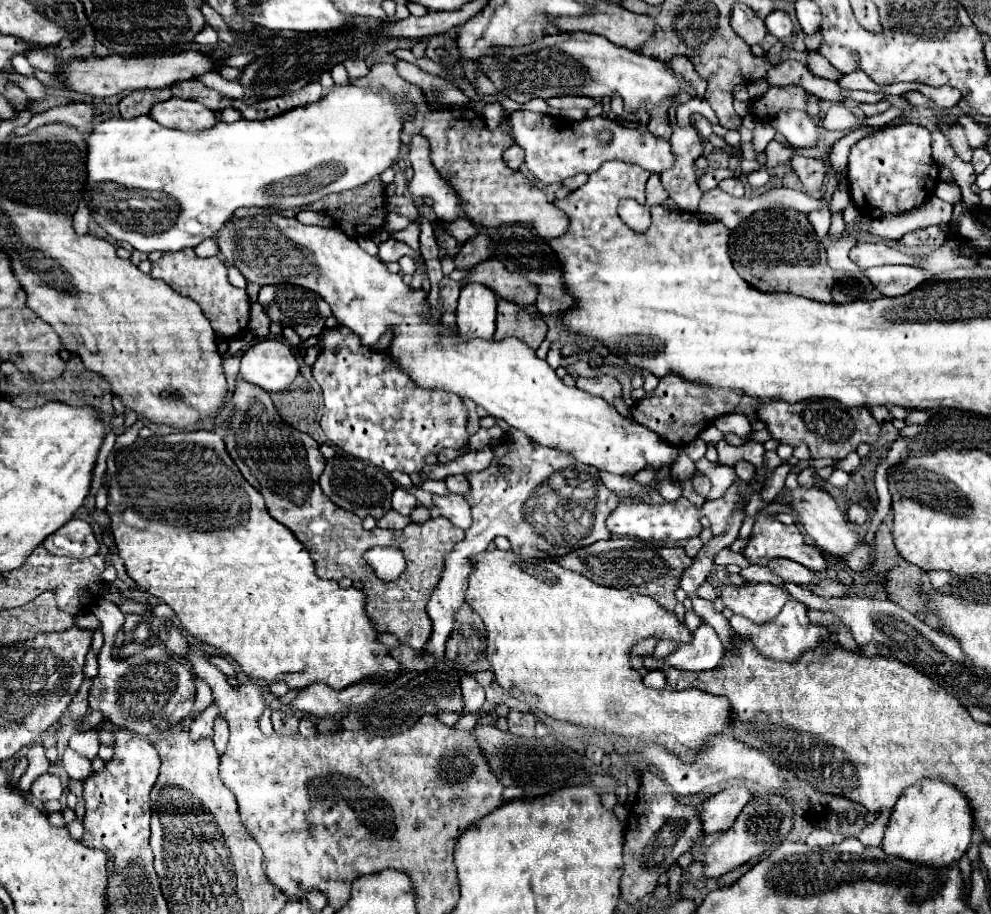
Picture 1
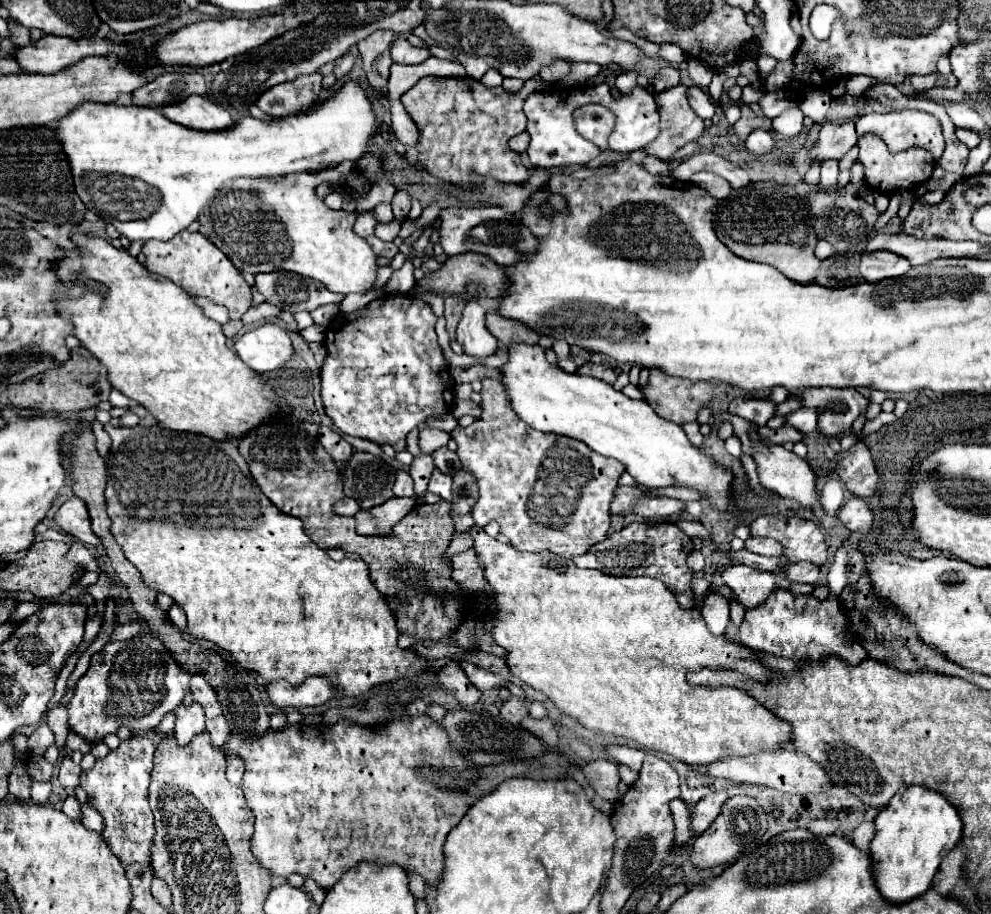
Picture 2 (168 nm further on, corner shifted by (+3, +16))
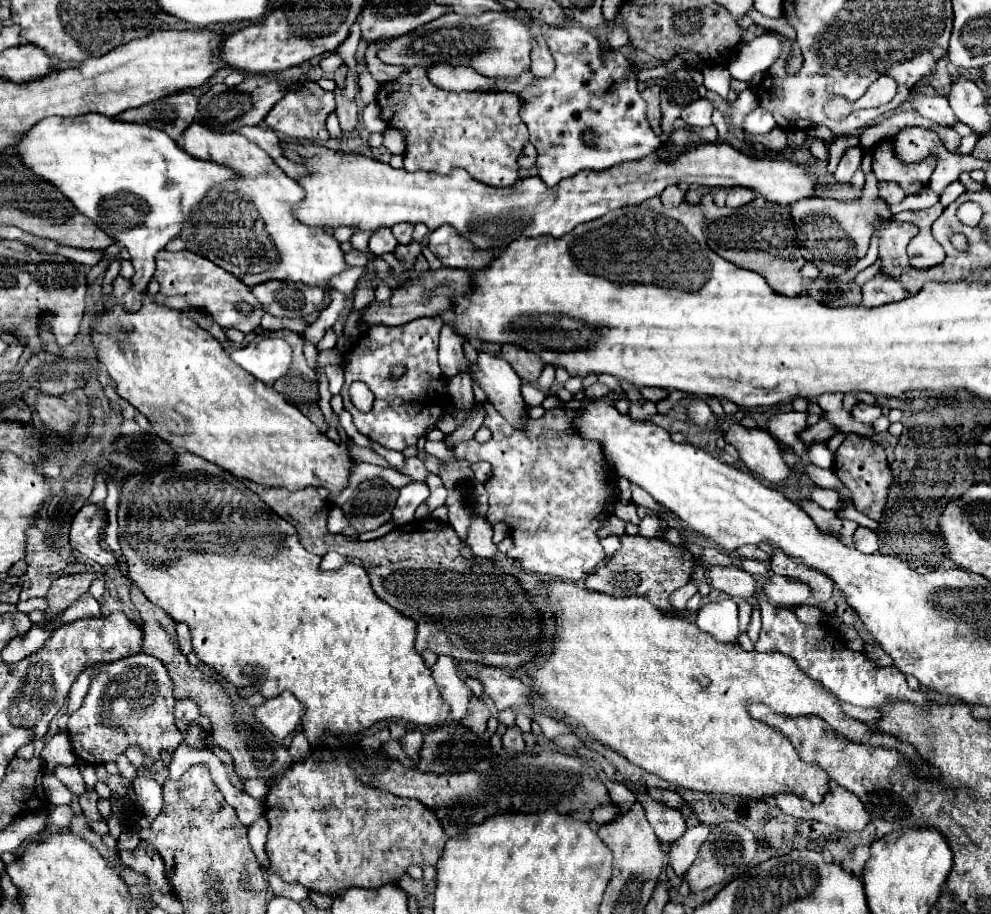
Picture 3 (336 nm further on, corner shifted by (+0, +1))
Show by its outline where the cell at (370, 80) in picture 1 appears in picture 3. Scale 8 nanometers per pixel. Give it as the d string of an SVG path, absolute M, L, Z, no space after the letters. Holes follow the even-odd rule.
M413 67L413 71L421 71L421 75L413 75L411 79L425 79L425 113L383 113L383 119L397 129L403 129L407 135L407 151L405 151L405 169L407 171L433 171L433 173L449 173L455 167L465 169L473 179L479 179L491 187L515 187L519 177L517 157L523 145L529 141L529 133L525 123L519 117L519 97L507 91L443 91L435 87L423 67Z

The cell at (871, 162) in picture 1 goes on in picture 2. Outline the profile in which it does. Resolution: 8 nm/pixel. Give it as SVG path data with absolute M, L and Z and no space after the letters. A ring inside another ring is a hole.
M864 134L858 138L860 146L860 156L858 160L864 164L864 176L866 182L884 194L900 190L900 188L918 188L920 184L928 182L934 170L934 160L932 155L925 149L914 147L909 148L902 154L886 154L886 144L880 136L876 134Z

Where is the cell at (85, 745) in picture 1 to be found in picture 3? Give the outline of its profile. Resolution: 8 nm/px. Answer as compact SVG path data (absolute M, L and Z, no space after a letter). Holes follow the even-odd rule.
M137 653L119 659L117 663L109 663L99 675L91 677L83 705L69 717L67 731L73 751L85 763L109 763L129 745L139 745L153 759L159 759L163 749L173 751L181 741L191 747L203 747L207 741L205 731L181 733L175 727L175 703L173 681L157 657Z

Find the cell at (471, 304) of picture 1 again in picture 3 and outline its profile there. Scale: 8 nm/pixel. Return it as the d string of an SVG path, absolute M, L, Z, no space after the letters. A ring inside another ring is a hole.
M479 351L477 361L469 367L473 381L477 381L485 391L487 401L497 411L501 411L501 415L509 423L513 423L513 427L519 427L521 417L525 415L525 401L519 393L521 379L513 371L513 367L509 367L505 359L487 355L483 351Z

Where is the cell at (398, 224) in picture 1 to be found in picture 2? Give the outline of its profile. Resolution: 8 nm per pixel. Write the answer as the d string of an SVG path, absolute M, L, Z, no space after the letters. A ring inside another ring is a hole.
M378 204L374 210L372 210L374 218L378 222L392 222L394 220L394 214L392 214L392 206L390 204Z

